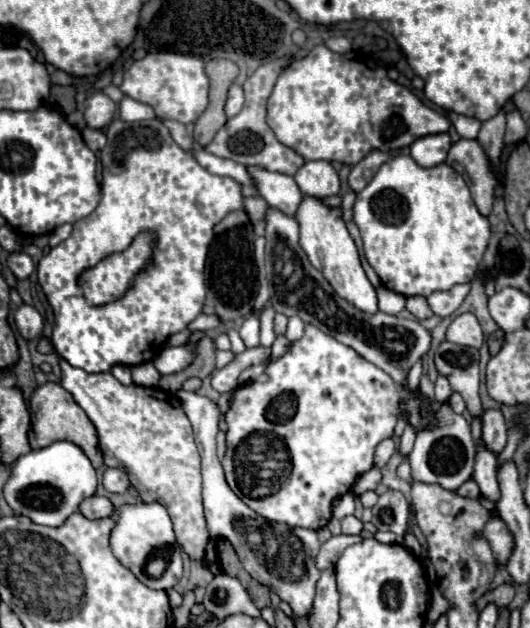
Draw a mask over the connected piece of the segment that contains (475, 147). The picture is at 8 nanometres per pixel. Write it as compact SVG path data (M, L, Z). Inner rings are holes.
M460 139L448 151L446 163L464 175L464 181L470 187L472 199L482 215L488 215L494 205L494 189L498 179L494 175L494 167L484 147L478 141Z

